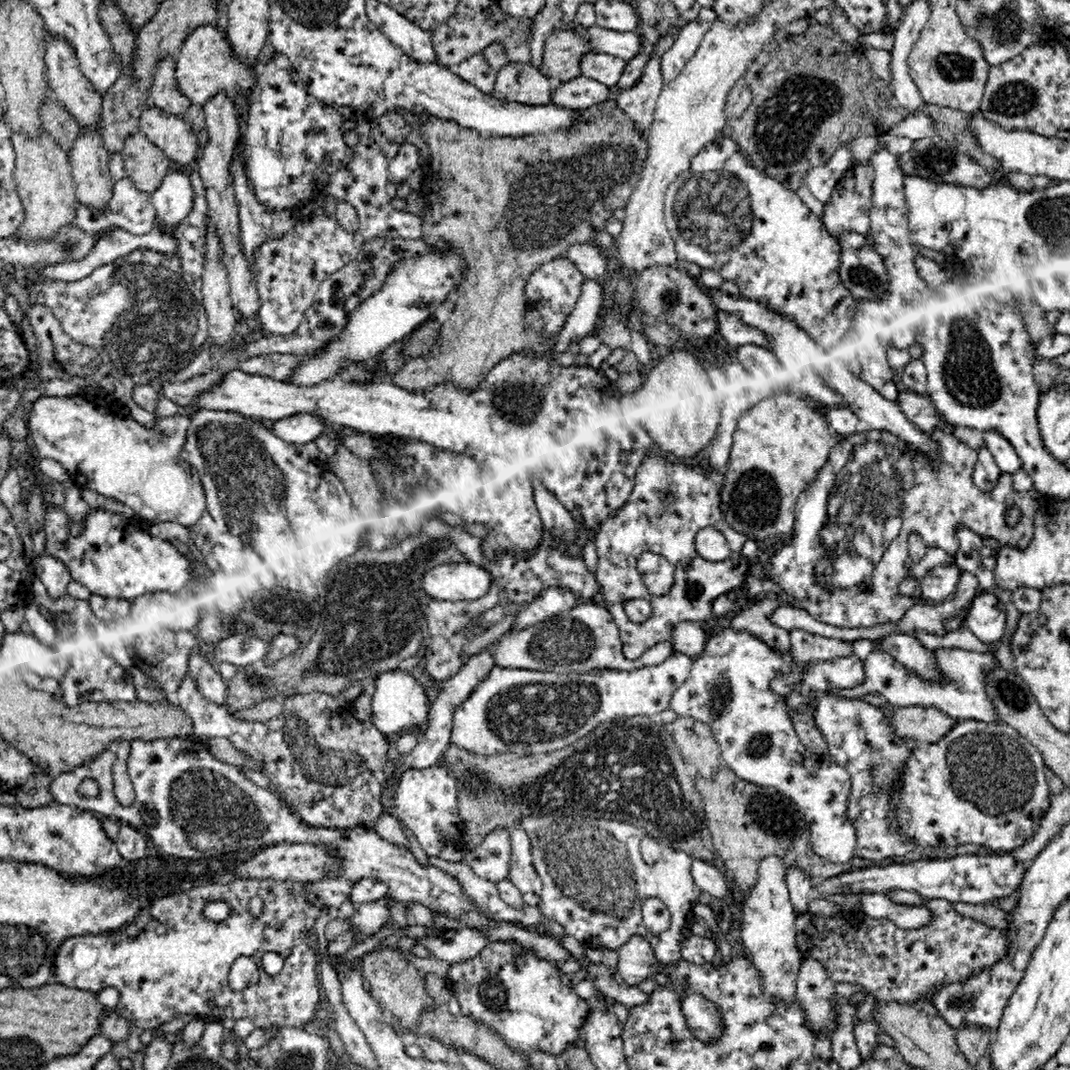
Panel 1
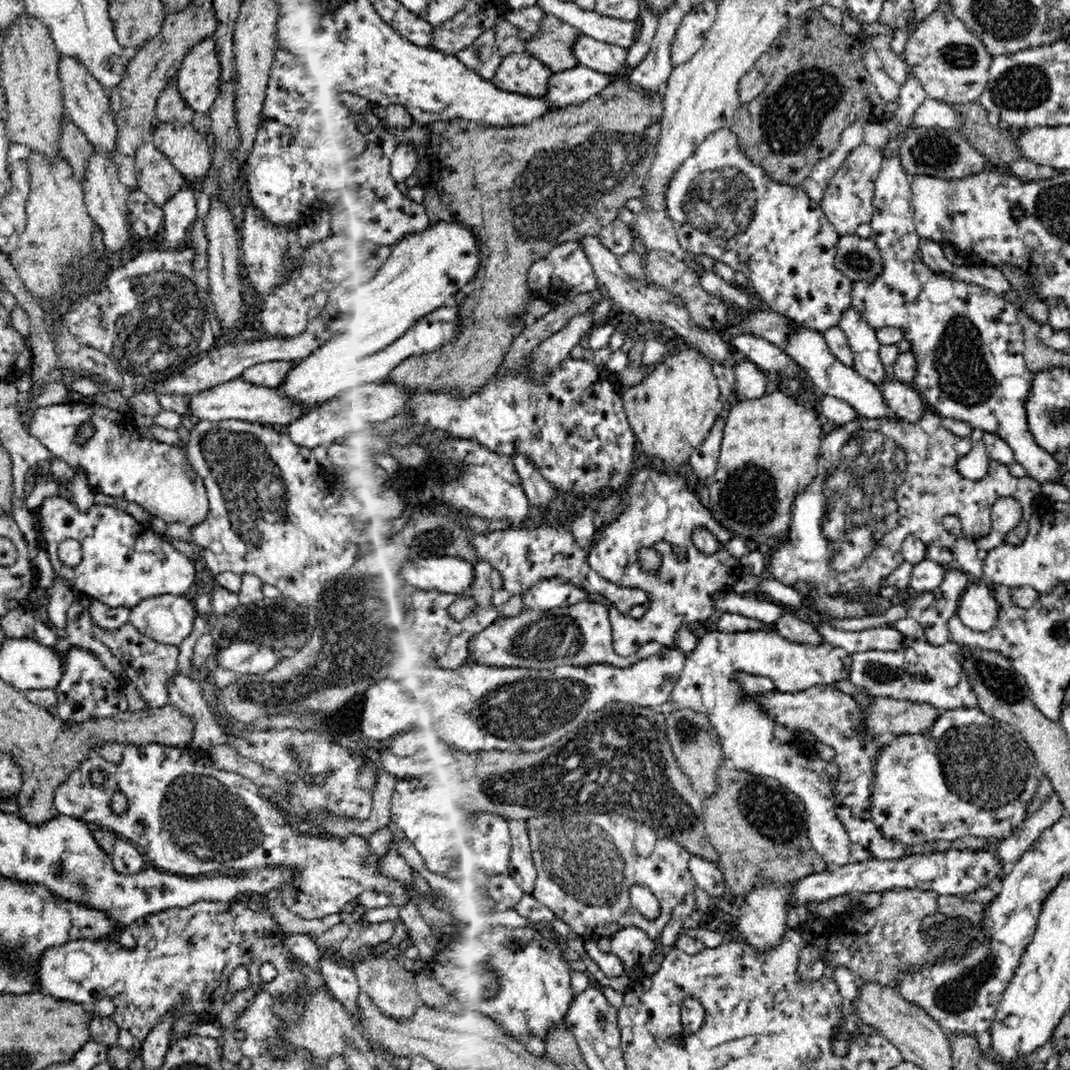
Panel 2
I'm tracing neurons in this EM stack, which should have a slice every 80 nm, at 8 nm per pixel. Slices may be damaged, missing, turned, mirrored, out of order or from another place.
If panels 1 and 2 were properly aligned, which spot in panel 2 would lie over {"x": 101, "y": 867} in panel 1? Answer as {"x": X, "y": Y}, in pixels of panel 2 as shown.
{"x": 96, "y": 877}

